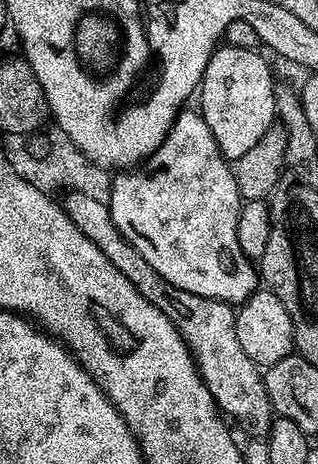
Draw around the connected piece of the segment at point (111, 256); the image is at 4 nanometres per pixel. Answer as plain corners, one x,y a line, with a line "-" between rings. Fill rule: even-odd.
71,191
65,193
62,205
70,220
78,224
78,232
90,236
98,248
102,248
102,256
138,288
154,308
166,312
166,316
178,328
182,340
192,353
192,359
200,370
200,378
206,384
212,399
216,405
226,411
227,417
233,423
237,422
252,440
264,440
268,437
268,429
272,426
274,411
270,404
268,389
264,383
261,367
256,365
246,352
242,352
242,344
238,344
238,332
236,331
236,310
227,302
220,302
216,298
198,296
194,292
186,292
170,280
158,276
142,252
134,248
118,232
118,228
112,219
112,211
109,203
94,200
83,192
-
229,414
229,415
228,415
-
232,418
233,419
232,419

